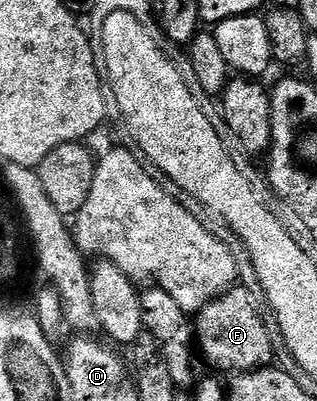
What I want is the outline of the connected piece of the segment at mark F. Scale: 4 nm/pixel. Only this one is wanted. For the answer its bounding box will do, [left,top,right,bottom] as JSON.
[192,286,275,374]

